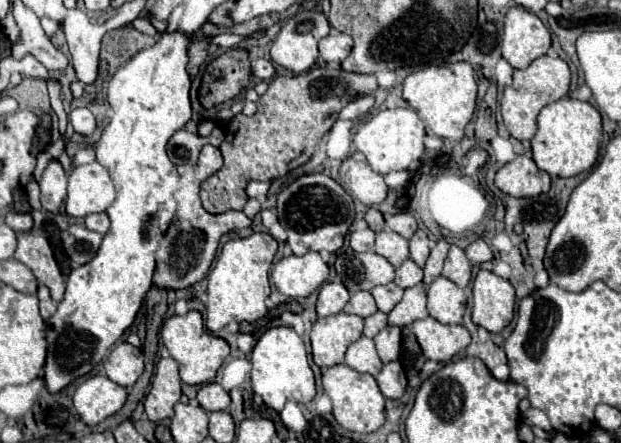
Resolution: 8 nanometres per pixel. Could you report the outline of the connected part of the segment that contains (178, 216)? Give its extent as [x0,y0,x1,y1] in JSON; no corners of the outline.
[153,146,251,290]

